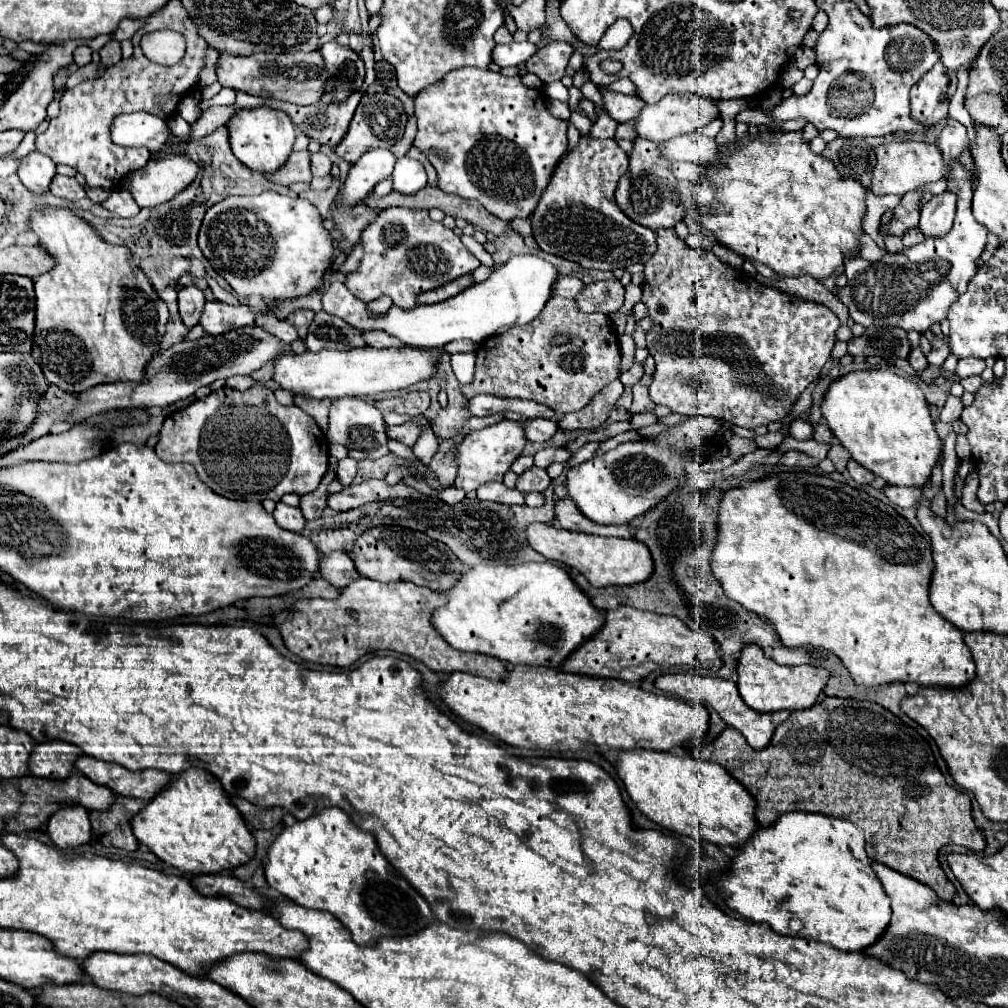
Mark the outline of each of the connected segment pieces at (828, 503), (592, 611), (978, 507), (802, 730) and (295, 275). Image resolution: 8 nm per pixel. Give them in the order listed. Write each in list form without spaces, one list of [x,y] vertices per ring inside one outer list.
[[[777,474],[767,480],[757,480],[751,486],[727,490],[721,500],[717,544],[711,558],[711,568],[725,594],[759,616],[765,616],[777,630],[781,642],[789,648],[815,646],[833,652],[843,660],[851,678],[859,686],[881,686],[893,682],[917,682],[919,686],[943,686],[943,688],[963,688],[975,678],[975,662],[971,650],[963,642],[963,632],[947,622],[929,602],[929,584],[933,574],[931,544],[925,540],[895,508],[883,504],[881,500],[869,496],[863,490],[851,488],[849,484],[835,484],[835,480],[815,474]]]
[[[529,562],[519,566],[473,566],[463,578],[447,592],[447,604],[437,608],[431,616],[437,632],[457,650],[479,652],[511,664],[559,668],[565,658],[597,634],[605,624],[605,614],[597,610],[585,592],[569,578],[569,574],[551,562]]]
[[[973,470],[973,472],[969,472],[969,476],[967,476],[967,480],[965,480],[963,494],[961,494],[961,502],[963,502],[965,508],[983,514],[985,508],[983,508],[983,504],[977,502],[977,488],[979,488],[979,480],[977,480],[977,472]]]
[[[823,698],[821,704],[815,704],[813,708],[807,708],[807,710],[801,710],[801,712],[791,712],[789,720],[783,722],[771,744],[765,748],[765,750],[753,750],[747,740],[741,736],[741,732],[737,732],[735,728],[725,728],[721,732],[721,736],[717,740],[713,740],[711,744],[707,746],[701,746],[699,750],[695,750],[695,754],[705,760],[705,762],[715,762],[719,766],[723,766],[737,782],[741,782],[755,798],[757,798],[757,822],[759,826],[771,826],[775,824],[775,820],[785,814],[785,812],[817,812],[817,814],[825,814],[825,816],[833,816],[833,818],[845,818],[849,822],[853,822],[855,826],[859,826],[863,832],[865,832],[865,840],[867,840],[867,854],[873,862],[881,862],[905,876],[911,876],[927,886],[931,886],[939,898],[951,902],[953,896],[955,896],[955,886],[951,884],[951,880],[945,876],[939,860],[937,860],[937,854],[941,850],[941,846],[947,846],[951,842],[959,844],[959,846],[965,846],[969,850],[975,850],[975,852],[983,852],[985,850],[985,838],[983,834],[977,830],[975,822],[973,822],[973,814],[971,814],[971,800],[967,794],[963,792],[957,792],[955,788],[951,788],[947,782],[945,782],[945,776],[941,774],[941,770],[937,768],[937,762],[935,762],[935,756],[933,756],[933,750],[929,746],[929,742],[911,726],[907,726],[901,718],[897,718],[895,714],[891,714],[887,708],[875,704],[875,702],[857,702],[857,700],[845,700],[845,698]]]
[[[263,192],[259,196],[231,196],[211,206],[199,230],[199,248],[211,266],[229,282],[229,286],[243,298],[261,296],[269,300],[287,300],[307,296],[323,286],[325,274],[335,258],[335,246],[329,230],[323,226],[319,210],[303,198],[289,198],[277,192]]]

